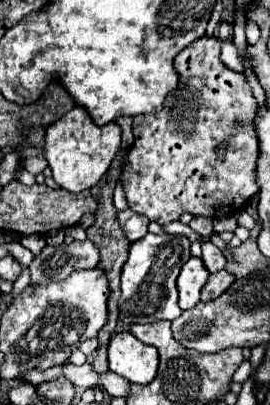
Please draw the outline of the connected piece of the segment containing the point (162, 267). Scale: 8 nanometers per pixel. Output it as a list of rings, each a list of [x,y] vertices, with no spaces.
[[[147,234],[129,248],[129,258],[121,272],[119,320],[125,324],[147,324],[157,320],[175,320],[181,314],[177,304],[177,276],[189,260],[189,240],[173,234]]]

